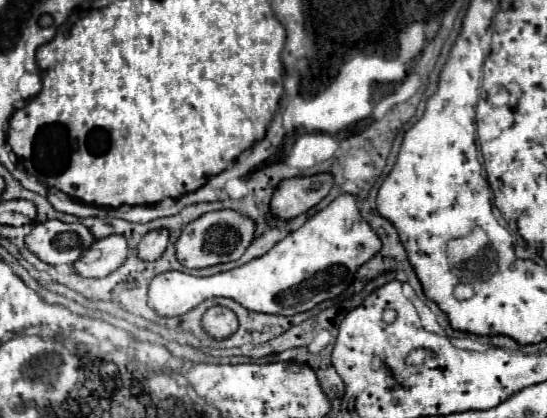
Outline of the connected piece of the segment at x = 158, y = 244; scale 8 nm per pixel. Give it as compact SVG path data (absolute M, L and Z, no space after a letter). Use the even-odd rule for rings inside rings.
M159 229L159 231L151 231L147 233L139 245L137 245L137 257L143 261L155 261L161 257L161 253L167 247L167 229Z

